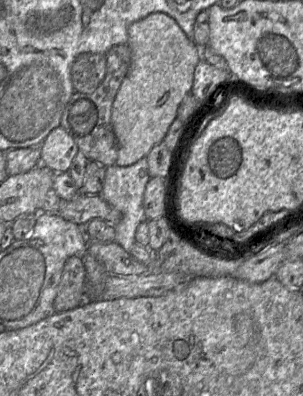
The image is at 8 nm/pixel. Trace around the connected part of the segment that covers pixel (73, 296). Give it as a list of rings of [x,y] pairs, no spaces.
[[[80,256],[69,257],[63,267],[57,294],[53,302],[54,312],[74,309],[89,300],[86,273]]]

